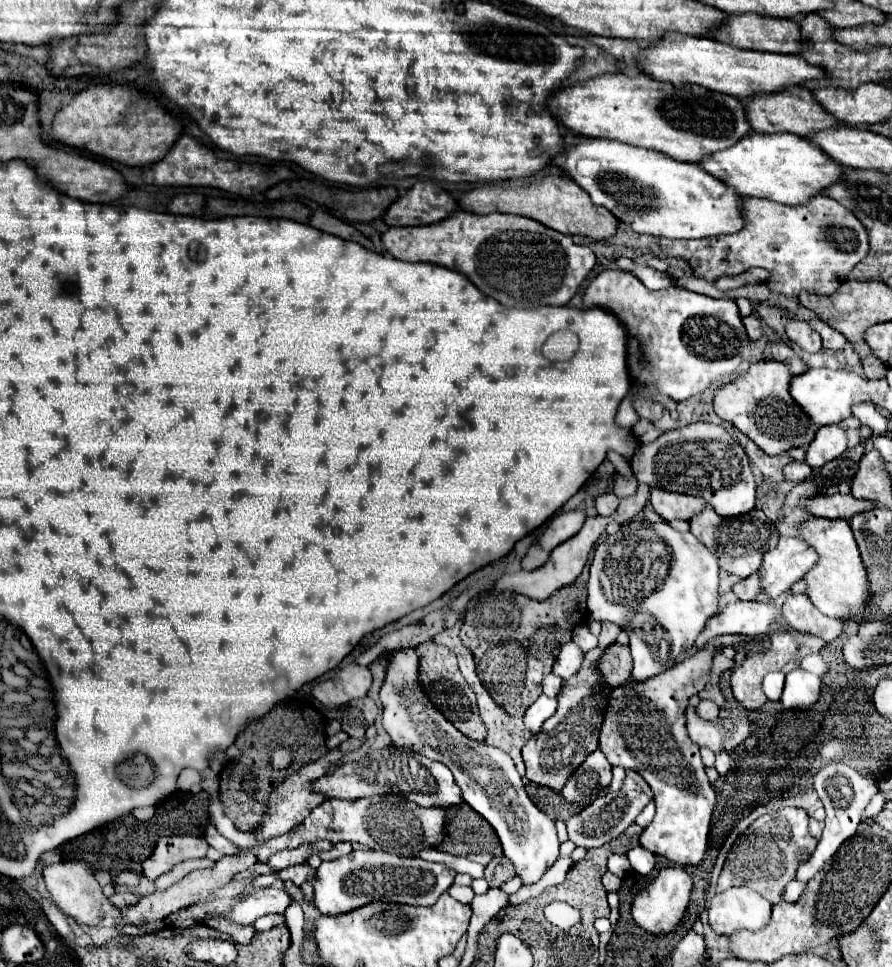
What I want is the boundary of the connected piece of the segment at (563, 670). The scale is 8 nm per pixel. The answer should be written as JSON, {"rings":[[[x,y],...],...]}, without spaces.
{"rings":[[[568,642],[568,644],[562,646],[562,650],[558,654],[558,658],[554,662],[554,668],[552,668],[552,674],[566,680],[580,670],[582,660],[584,660],[584,652],[580,648],[576,648],[574,642]]]}

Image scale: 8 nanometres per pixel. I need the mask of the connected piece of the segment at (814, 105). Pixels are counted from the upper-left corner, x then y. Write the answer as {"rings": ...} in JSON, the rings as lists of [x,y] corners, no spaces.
{"rings":[[[788,88],[788,90],[782,90],[782,92],[756,96],[756,98],[750,98],[750,100],[744,100],[744,106],[746,106],[746,118],[752,126],[752,130],[758,132],[758,134],[790,132],[790,134],[800,134],[800,136],[812,136],[820,130],[828,130],[828,128],[842,124],[838,118],[828,114],[818,104],[818,100],[814,100],[814,96],[808,88]]]}

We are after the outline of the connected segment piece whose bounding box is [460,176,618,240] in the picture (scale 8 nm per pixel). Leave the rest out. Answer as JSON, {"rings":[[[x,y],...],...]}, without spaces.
{"rings":[[[546,176],[542,180],[532,182],[530,186],[496,186],[484,184],[476,190],[466,192],[460,198],[460,208],[474,214],[490,214],[490,212],[506,212],[532,218],[548,228],[554,228],[562,234],[582,234],[592,240],[606,240],[616,234],[618,220],[604,206],[594,206],[588,192],[574,184],[572,178],[564,176]]]}

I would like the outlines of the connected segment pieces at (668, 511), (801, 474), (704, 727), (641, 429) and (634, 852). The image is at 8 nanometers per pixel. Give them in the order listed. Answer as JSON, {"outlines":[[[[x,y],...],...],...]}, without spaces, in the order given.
{"outlines":[[[[660,488],[652,490],[650,504],[664,520],[674,520],[674,518],[690,520],[692,516],[700,514],[702,508],[706,506],[706,502],[700,500],[698,496],[684,496],[684,494],[666,492]]],[[[794,460],[794,462],[788,462],[784,466],[784,476],[786,476],[786,480],[792,480],[792,482],[806,480],[810,476],[810,472],[812,472],[812,468],[806,462],[796,462]]],[[[692,706],[686,710],[686,728],[698,746],[708,746],[712,752],[730,752],[750,736],[750,726],[746,720],[706,722]]],[[[640,418],[632,426],[632,432],[634,432],[634,436],[638,438],[640,444],[650,444],[650,442],[654,442],[662,434],[662,430],[658,430],[650,420],[644,420],[644,418]]],[[[634,846],[632,850],[628,850],[628,860],[630,860],[632,868],[642,876],[646,876],[654,868],[654,862],[656,862],[654,854],[642,846]]]]}

